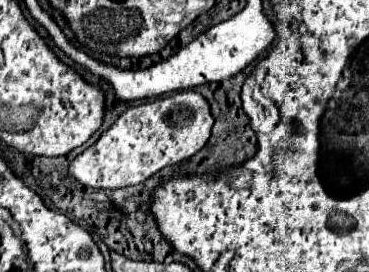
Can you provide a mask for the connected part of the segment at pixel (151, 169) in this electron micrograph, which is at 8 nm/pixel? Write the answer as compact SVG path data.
M189 89L133 105L101 133L101 137L69 161L69 175L93 189L121 189L139 185L163 167L177 165L205 147L215 119L201 93Z

